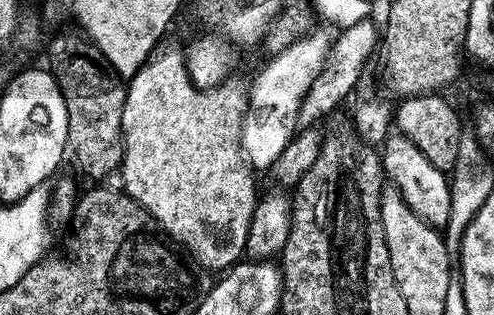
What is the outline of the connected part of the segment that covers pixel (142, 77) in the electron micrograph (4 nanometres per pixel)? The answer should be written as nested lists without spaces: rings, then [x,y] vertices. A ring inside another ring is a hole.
[[[160,41],[136,75],[127,79],[128,95],[122,108],[124,162],[120,165],[118,178],[124,181],[124,193],[150,212],[165,235],[177,247],[185,246],[196,257],[194,262],[197,267],[205,271],[224,272],[241,261],[246,236],[250,232],[250,220],[258,201],[257,175],[244,161],[244,153],[240,151],[240,133],[244,113],[248,110],[249,87],[242,79],[232,76],[214,88],[200,90],[188,75],[185,47],[168,41]]]

